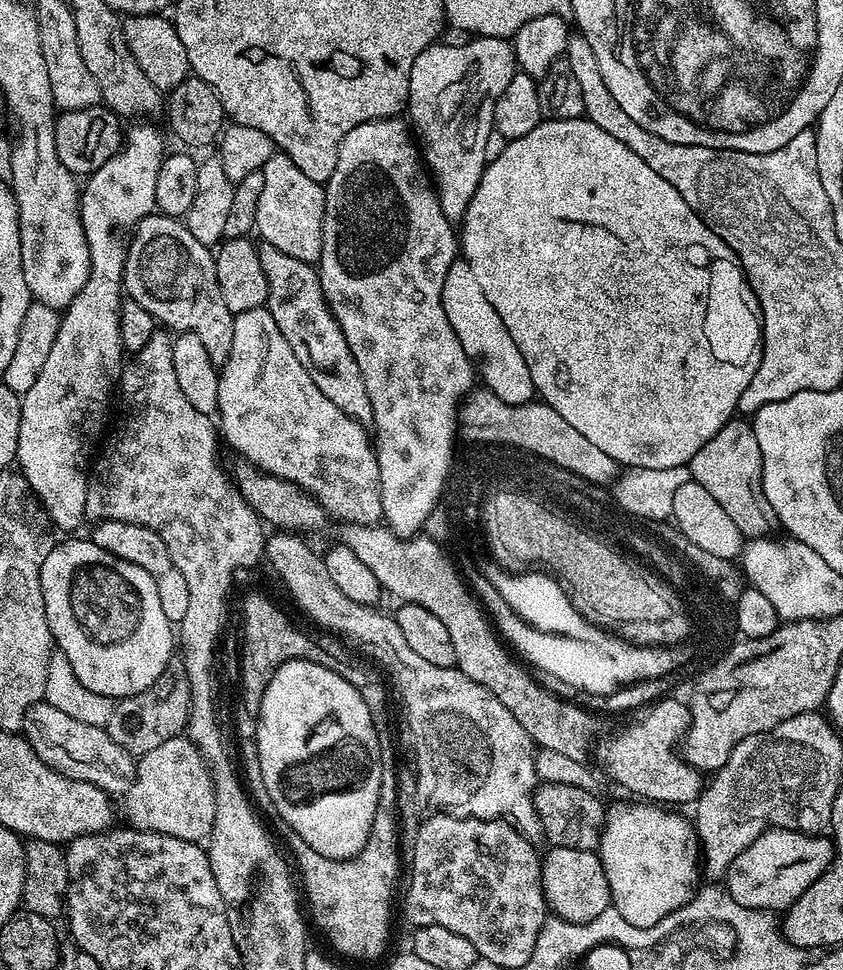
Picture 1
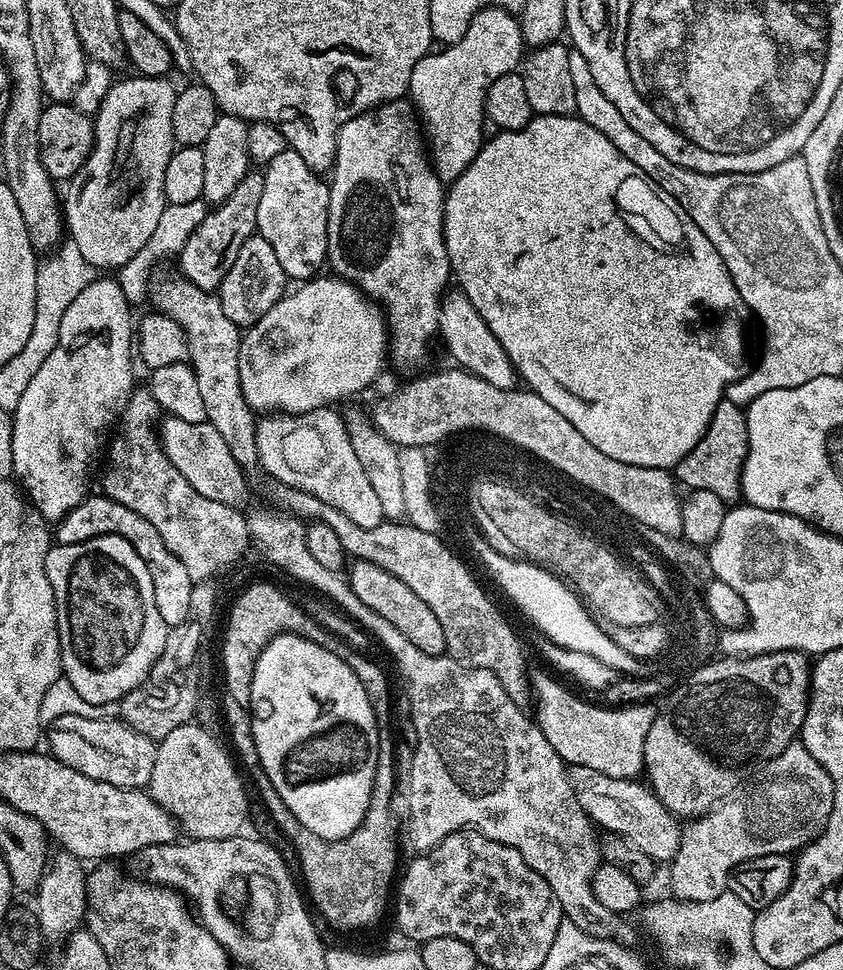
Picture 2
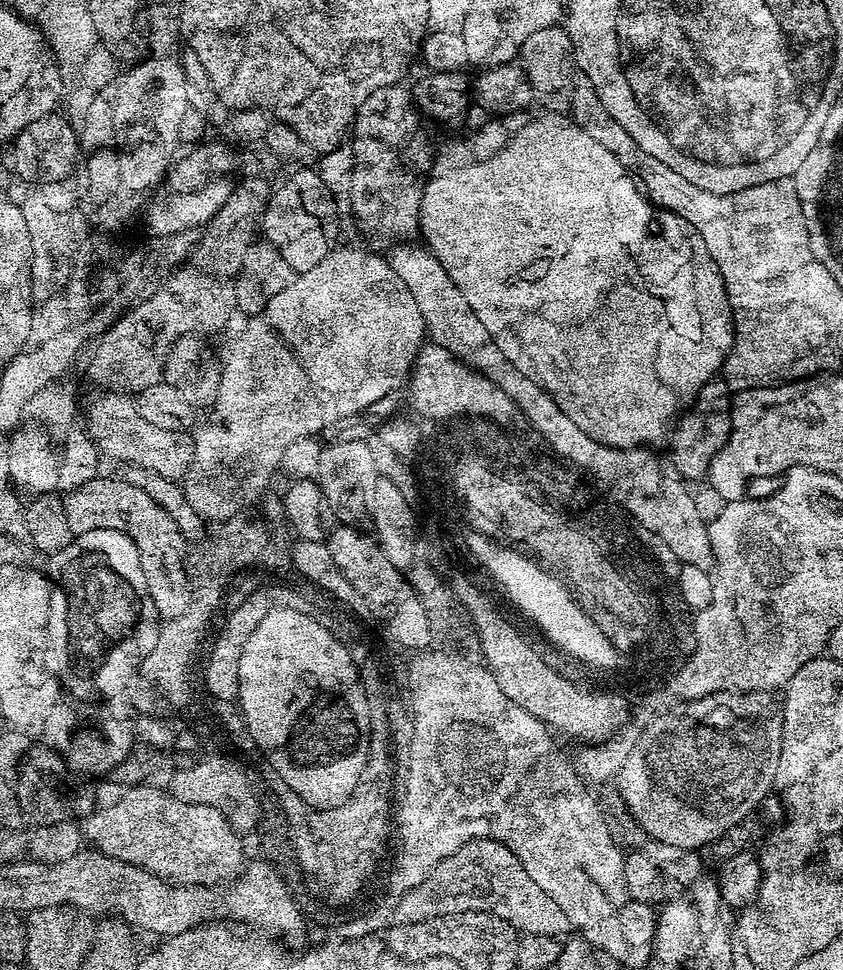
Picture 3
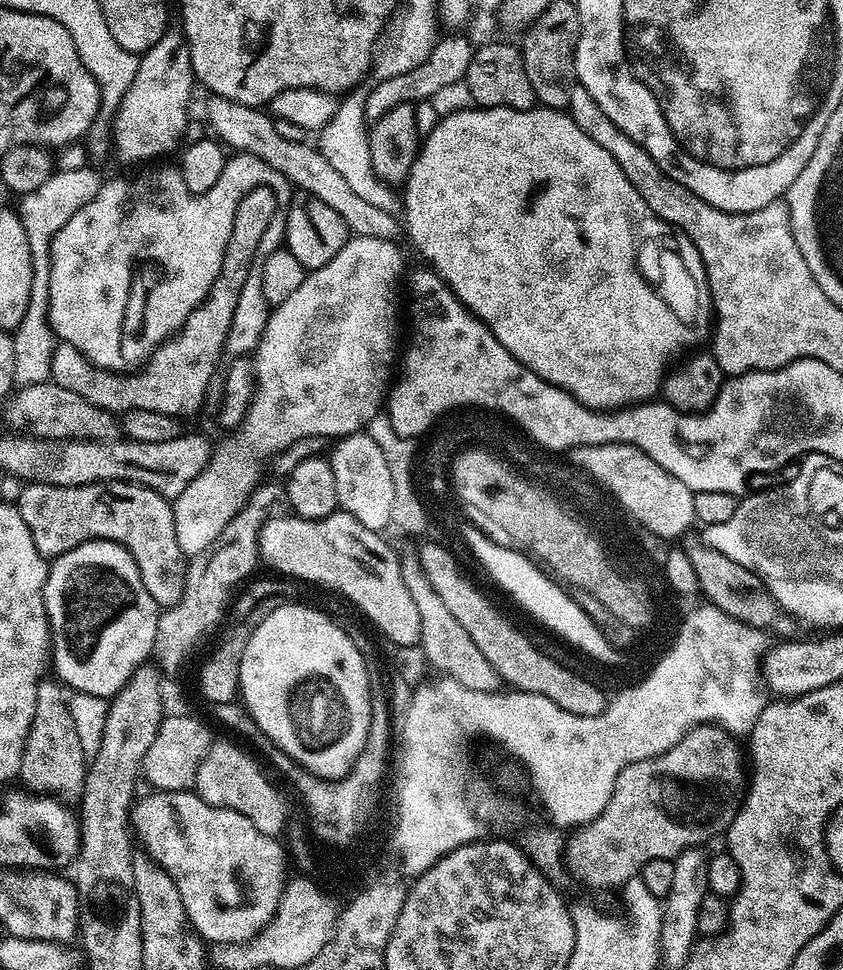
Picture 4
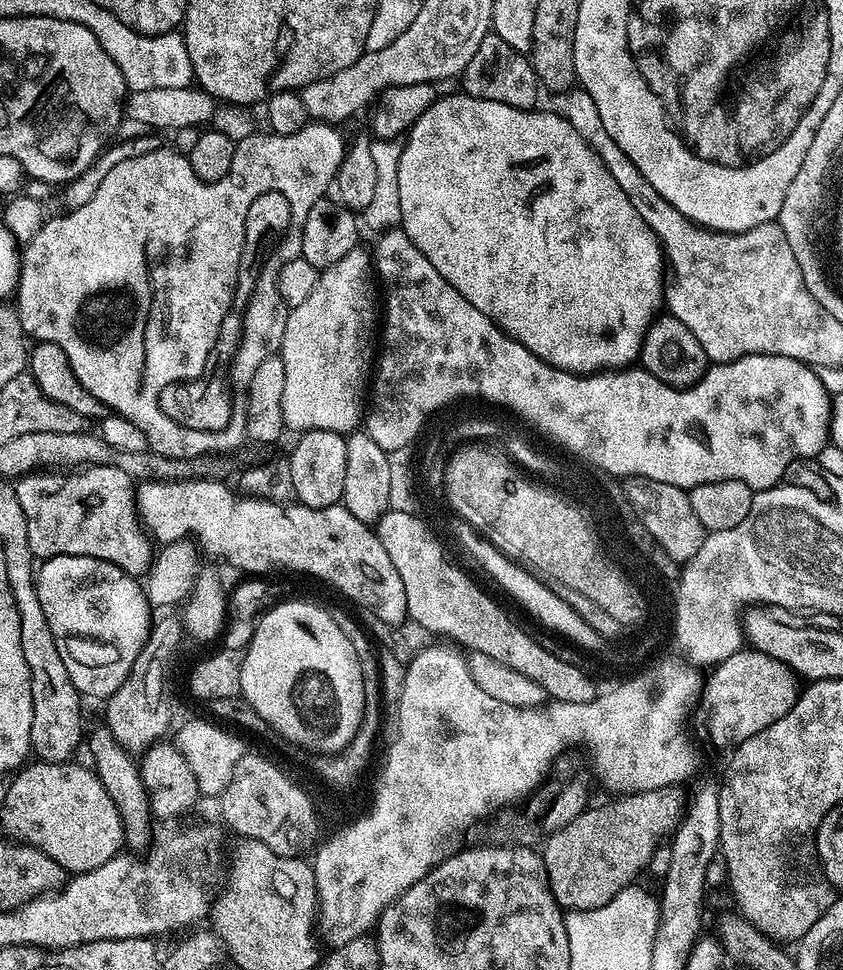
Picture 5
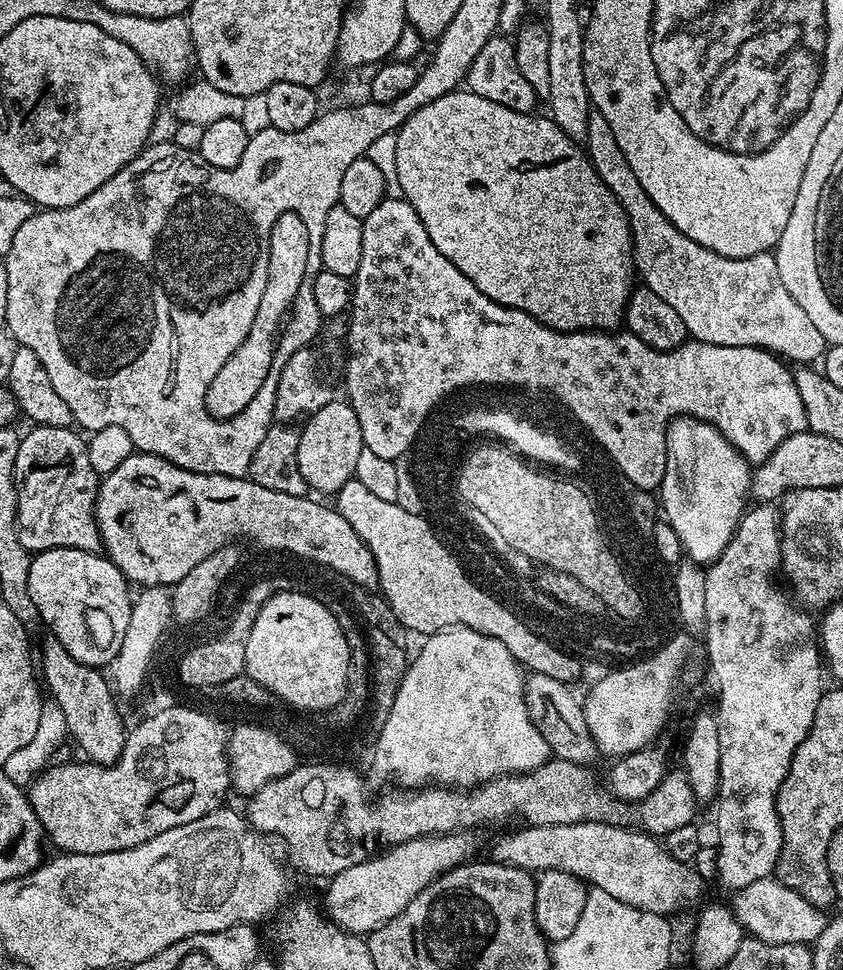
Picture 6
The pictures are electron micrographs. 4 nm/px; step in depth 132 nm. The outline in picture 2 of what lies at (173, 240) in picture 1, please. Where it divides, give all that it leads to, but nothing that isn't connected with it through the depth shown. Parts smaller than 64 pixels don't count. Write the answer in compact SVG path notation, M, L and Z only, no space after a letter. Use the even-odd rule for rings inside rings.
M183 278L160 280L151 285L150 304L155 311L174 318L188 339L188 357L198 378L198 391L206 402L206 421L213 424L226 438L230 450L241 465L248 466L256 460L256 426L254 413L242 394L242 382L238 372L242 329L222 310L222 302L215 291L194 286Z

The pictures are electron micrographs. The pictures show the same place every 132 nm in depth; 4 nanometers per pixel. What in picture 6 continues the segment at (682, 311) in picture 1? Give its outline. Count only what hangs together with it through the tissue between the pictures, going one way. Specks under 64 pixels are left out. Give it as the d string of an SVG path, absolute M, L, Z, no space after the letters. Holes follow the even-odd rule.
M457 90L442 98L434 98L422 110L413 112L400 131L397 138L397 162L395 183L400 184L399 195L408 201L410 206L422 218L422 226L426 226L426 234L430 234L430 242L438 246L486 298L498 302L507 308L522 310L530 314L538 322L550 326L559 332L591 332L593 330L616 330L621 327L624 311L634 287L634 261L632 258L632 232L628 228L628 219L614 194L602 182L602 178L594 170L585 149L575 144L566 133L547 115L529 114L506 110L506 106L498 106L498 102L489 102L487 98L478 98L478 94L467 90Z

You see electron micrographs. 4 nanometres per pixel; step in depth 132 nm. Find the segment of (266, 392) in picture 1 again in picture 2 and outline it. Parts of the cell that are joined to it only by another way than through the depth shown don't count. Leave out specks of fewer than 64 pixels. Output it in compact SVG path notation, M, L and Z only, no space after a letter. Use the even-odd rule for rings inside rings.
M329 406L295 414L265 415L256 426L256 460L274 479L280 480L276 482L281 485L314 494L322 502L334 506L334 510L342 510L342 514L346 514L346 518L357 526L378 526L385 523L378 494L374 494L374 486L370 486L366 470L362 470L354 454L354 446L350 446L350 434L346 434L344 417L336 410Z

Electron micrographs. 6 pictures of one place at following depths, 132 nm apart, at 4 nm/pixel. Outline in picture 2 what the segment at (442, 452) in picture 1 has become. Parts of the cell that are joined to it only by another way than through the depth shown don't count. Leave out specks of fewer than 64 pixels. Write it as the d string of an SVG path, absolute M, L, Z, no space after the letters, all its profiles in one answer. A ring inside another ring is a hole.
M407 99L388 100L385 104L379 104L370 112L364 112L361 116L350 118L346 126L338 134L336 143L336 162L330 169L330 206L328 207L328 258L327 263L332 264L331 271L341 280L348 280L357 288L367 292L373 300L377 301L386 313L388 322L388 335L390 337L390 352L393 357L400 360L420 360L428 352L428 343L437 339L440 330L440 301L453 279L450 254L446 250L444 241L444 198L446 188L438 178L438 174L432 168L429 149L426 147L426 136L422 131L422 125L415 115L414 108Z

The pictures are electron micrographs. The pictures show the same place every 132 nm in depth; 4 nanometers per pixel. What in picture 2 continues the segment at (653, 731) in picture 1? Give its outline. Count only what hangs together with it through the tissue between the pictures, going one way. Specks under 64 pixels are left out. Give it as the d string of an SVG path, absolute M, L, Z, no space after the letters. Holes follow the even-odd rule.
M533 675L530 680L534 704L536 700L534 719L542 734L546 734L546 742L554 746L565 765L590 766L590 770L610 774L610 778L637 779L644 771L644 743L657 709L651 708L652 704L648 702L627 707L607 707L596 702L587 704L570 689L563 688L555 675L552 676Z

